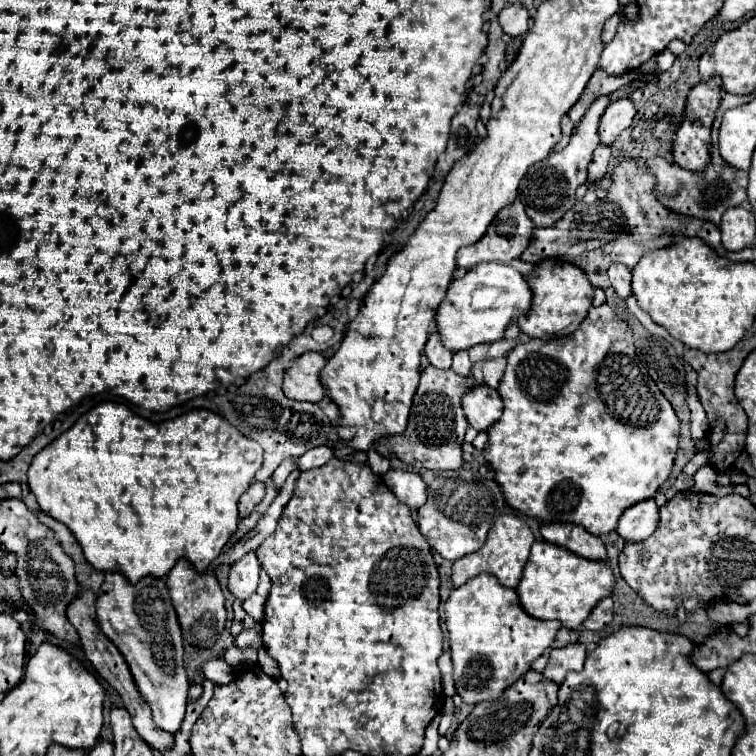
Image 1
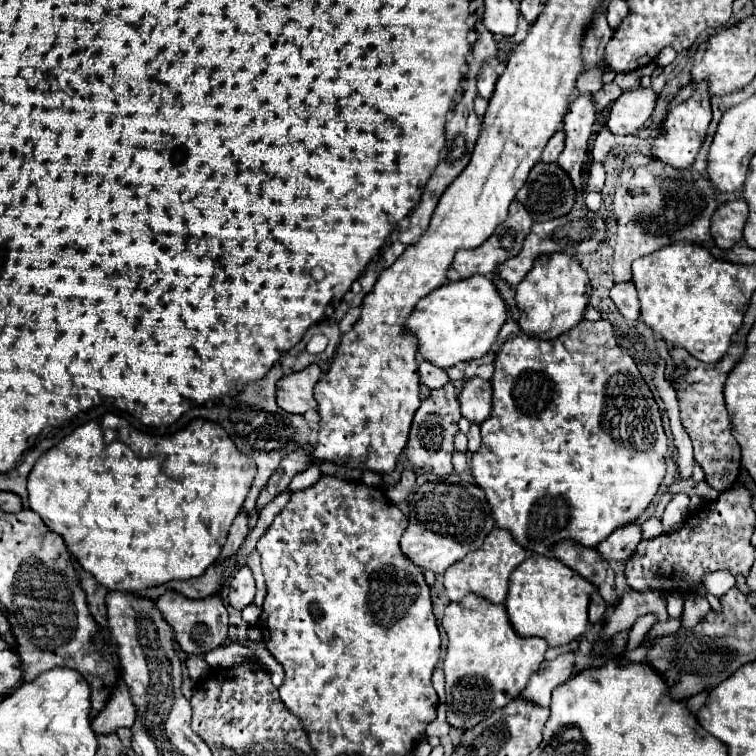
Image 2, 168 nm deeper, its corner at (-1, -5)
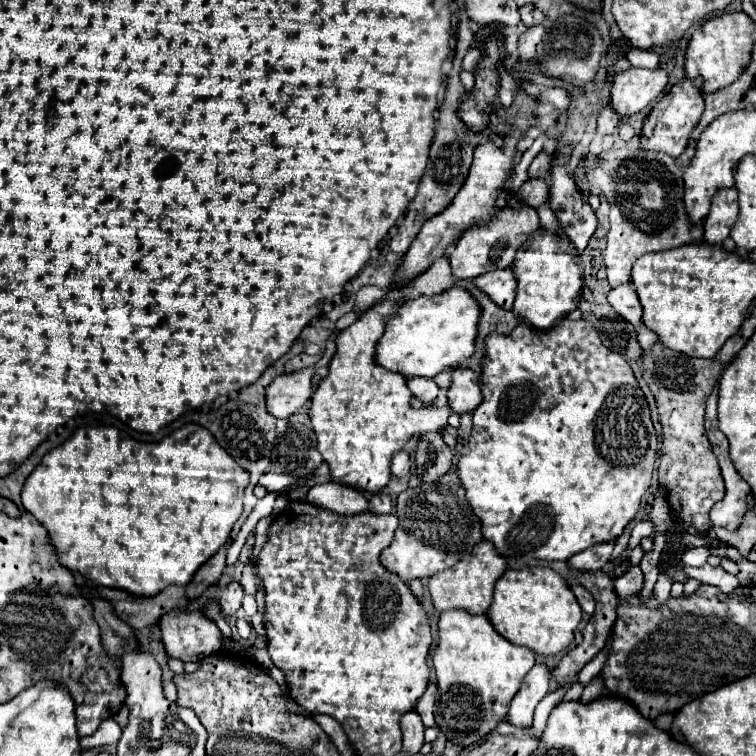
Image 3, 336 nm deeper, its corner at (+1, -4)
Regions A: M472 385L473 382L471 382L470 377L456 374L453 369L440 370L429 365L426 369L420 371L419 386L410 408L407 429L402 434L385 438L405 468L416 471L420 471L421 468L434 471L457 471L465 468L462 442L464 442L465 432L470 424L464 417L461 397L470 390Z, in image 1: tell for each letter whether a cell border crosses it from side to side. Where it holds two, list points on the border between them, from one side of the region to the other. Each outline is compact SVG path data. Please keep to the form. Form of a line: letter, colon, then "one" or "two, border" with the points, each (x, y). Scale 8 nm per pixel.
A: one

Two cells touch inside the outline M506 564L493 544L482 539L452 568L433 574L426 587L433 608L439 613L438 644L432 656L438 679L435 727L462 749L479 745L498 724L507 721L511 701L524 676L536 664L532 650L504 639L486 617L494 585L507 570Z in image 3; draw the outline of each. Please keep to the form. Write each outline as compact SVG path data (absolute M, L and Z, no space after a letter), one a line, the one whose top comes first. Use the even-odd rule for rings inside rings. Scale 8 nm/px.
M481 540L472 552L460 557L452 568L436 572L428 580L429 597L433 608L438 613L461 609L469 615L486 615L488 607L492 604L494 585L507 570L507 562L493 548L492 543Z
M461 609L439 613L438 644L432 656L437 680L434 706L435 727L447 740L464 749L479 745L498 724L507 721L511 701L517 694L524 676L536 664L536 655L525 646L516 646L498 634L486 615L469 615Z

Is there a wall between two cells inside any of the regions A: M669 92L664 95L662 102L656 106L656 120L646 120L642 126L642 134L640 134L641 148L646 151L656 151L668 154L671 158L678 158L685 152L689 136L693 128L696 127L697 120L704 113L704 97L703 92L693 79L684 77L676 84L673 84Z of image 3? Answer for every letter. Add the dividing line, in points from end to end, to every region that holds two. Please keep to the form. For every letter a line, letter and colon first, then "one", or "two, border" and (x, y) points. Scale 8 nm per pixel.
A: one

